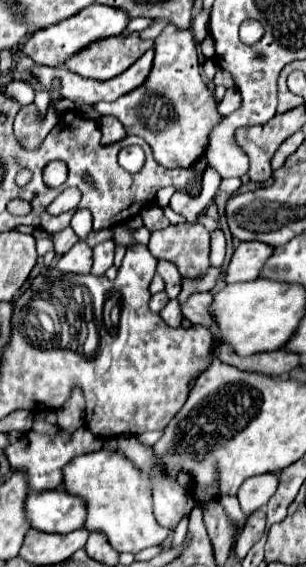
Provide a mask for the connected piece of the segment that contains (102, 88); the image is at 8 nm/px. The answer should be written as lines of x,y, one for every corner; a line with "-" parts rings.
153,50
145,52
145,56
141,56
141,60
137,60
137,62
135,62
135,64
127,70
127,74
123,72
121,76
115,76
113,80
105,80
105,82
101,82
101,80
89,80
89,78
83,78
83,76
79,76
79,74
75,74
75,72
67,70
67,68
45,68
45,66
37,66
37,64
31,68
31,74
33,74
33,76
39,80
39,84
41,84
43,88
47,88
47,90
51,90
51,84
53,84
53,80
55,80
55,78
57,78
57,80
61,80
59,94
61,94
63,98
73,100
73,102
75,102
75,106
81,106
81,104
97,104
97,102
101,102
101,100
113,102
113,100
117,100
119,96
123,96
123,94
127,94
127,92
135,90
135,88
137,88
139,84
143,84
143,80
147,78
151,64
153,64

